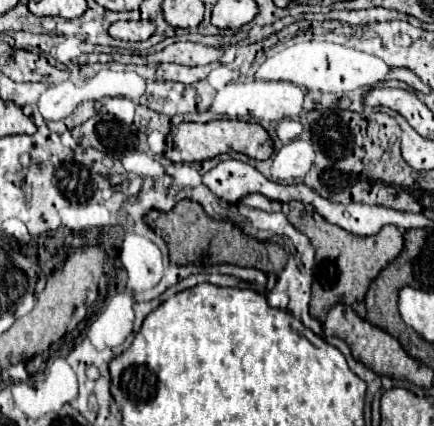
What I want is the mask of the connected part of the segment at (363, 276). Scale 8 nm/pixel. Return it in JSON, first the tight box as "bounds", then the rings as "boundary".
{"bounds":[288,200,404,322],"boundary":[[[298,200],[288,202],[288,220],[302,234],[306,234],[310,238],[312,246],[316,248],[316,272],[314,272],[314,284],[312,284],[310,316],[324,322],[326,312],[334,304],[342,302],[342,304],[354,306],[354,312],[364,318],[366,316],[364,296],[366,296],[370,282],[402,250],[404,238],[396,230],[396,226],[384,226],[374,236],[356,236],[356,234],[342,230],[336,224],[326,222],[310,204],[304,204],[304,202],[298,202]]]}

